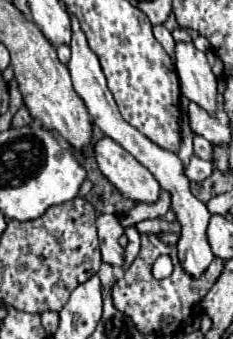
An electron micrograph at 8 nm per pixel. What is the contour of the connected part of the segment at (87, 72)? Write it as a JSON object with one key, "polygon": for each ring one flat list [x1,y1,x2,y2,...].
{"polygon":[[72,17,72,25,74,25,72,27,74,35,72,35,72,43,70,43,72,59,68,63,68,69,70,69,76,93,84,99,84,103,88,107,88,113,92,117,92,123,98,125,104,131,104,135,108,135,116,143,120,143,130,155,134,155,156,177,156,181,160,183,160,189,170,193,170,199,172,199,170,209,176,213,176,219,178,219,178,223,182,227,180,229,180,239,178,239,178,259,180,259,182,267,186,269,186,273,194,275,194,277,200,277,206,271,206,267,212,263,212,259,214,259,214,255,210,251,210,245,206,241,206,227,208,227,208,221,210,221,210,213,208,213,206,205,192,195,190,181,184,175,184,165,178,159,178,155,158,147,148,137,144,137,136,127,132,127,128,121,124,121,124,117,120,115,118,105,116,105,116,101,114,101,114,97,112,97,112,93,110,93,110,89,106,85,106,77,102,73,98,57,88,47,86,37,84,37,76,17]]}

